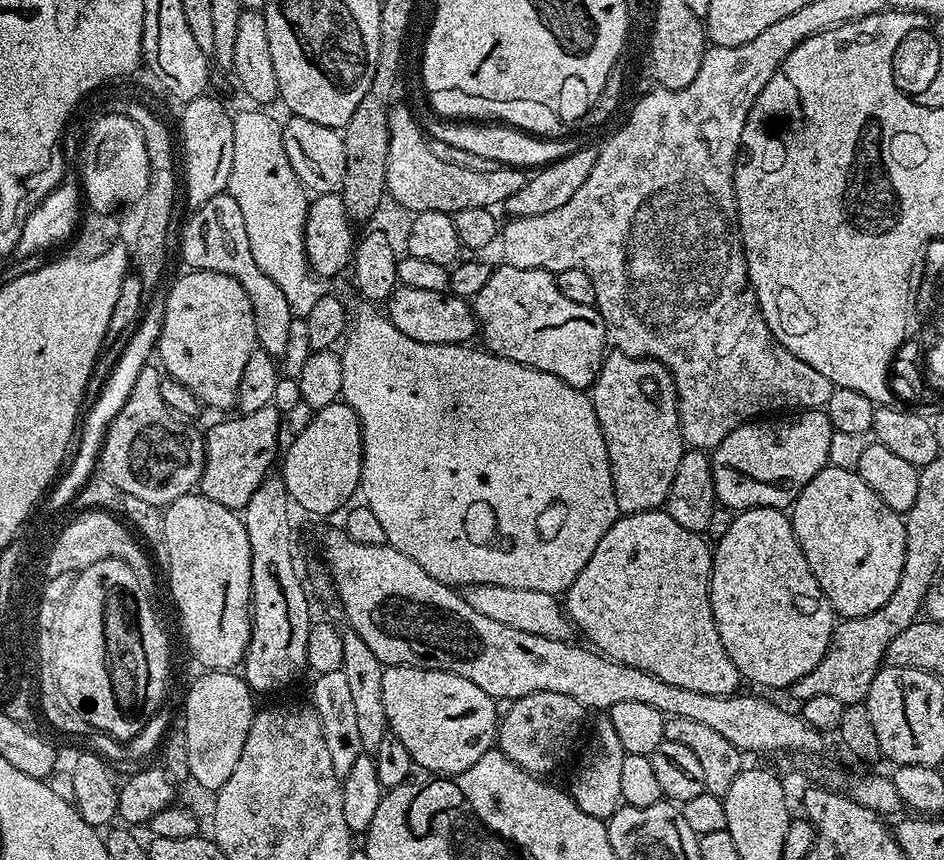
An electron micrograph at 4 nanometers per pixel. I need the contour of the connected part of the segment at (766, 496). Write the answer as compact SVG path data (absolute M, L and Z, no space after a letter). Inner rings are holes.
M800 410L793 420L784 418L764 418L759 422L740 424L717 448L710 452L714 494L723 507L733 510L745 508L791 509L792 504L802 494L802 490L819 472L829 467L830 440L833 434L832 423L824 410Z

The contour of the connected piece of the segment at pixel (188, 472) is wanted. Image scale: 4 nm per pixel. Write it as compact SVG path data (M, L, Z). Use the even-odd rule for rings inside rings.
M155 363L145 364L131 387L126 404L110 422L98 464L103 475L121 492L167 506L189 495L199 485L204 469L204 436L179 424L184 422L162 402L161 379L161 369Z

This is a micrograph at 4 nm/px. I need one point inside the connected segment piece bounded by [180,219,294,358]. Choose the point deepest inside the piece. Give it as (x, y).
(272, 321)

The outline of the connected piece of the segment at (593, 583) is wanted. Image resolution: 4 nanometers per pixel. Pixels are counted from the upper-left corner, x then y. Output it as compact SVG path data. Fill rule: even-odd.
M653 510L650 512L629 512L617 516L616 520L602 534L594 554L590 554L590 562L582 566L582 574L574 578L562 596L562 607L572 622L577 633L585 636L587 643L593 649L599 650L608 659L618 664L634 666L646 670L654 678L662 678L662 682L670 682L670 686L682 686L682 690L694 690L698 694L712 694L714 696L735 696L741 691L742 677L734 662L730 662L730 654L726 654L726 646L722 646L722 638L718 638L718 626L714 622L714 610L710 610L710 574L712 573L712 548L709 541L701 533L686 530L686 526L678 526L674 518L670 518L667 510Z

